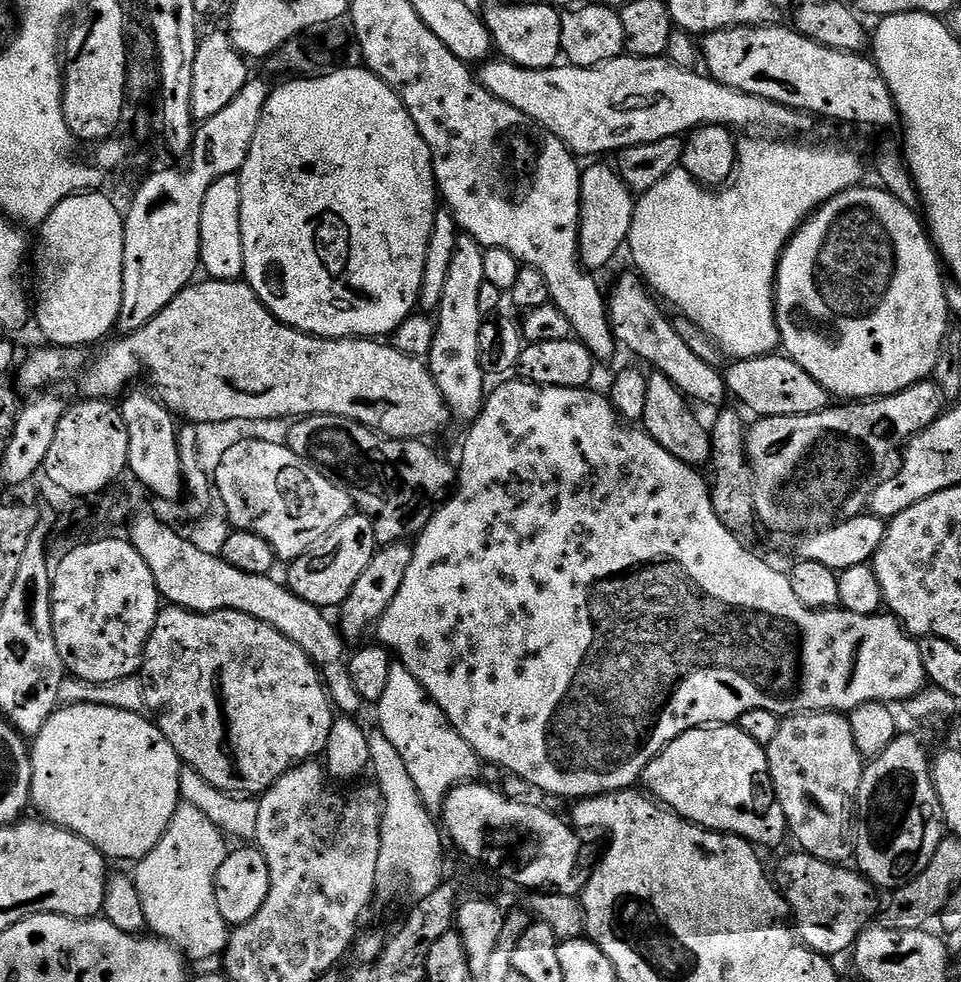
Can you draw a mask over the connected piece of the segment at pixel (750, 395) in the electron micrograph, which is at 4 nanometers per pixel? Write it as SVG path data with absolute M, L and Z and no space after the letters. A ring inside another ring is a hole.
M765 354L748 360L736 358L731 363L722 372L727 391L732 400L737 400L737 405L745 404L753 412L753 417L805 416L829 407L829 392L787 355Z

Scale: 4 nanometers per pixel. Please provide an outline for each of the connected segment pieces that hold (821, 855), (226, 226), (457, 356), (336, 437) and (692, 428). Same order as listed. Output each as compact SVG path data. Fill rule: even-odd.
M801 712L795 716L781 719L778 726L778 734L774 737L774 742L766 746L768 754L768 778L770 781L771 791L774 793L774 800L777 800L779 811L786 814L788 823L788 832L797 840L799 847L803 851L809 852L814 858L825 860L831 864L841 866L847 865L856 855L856 823L858 820L858 801L860 799L860 783L864 777L866 767L865 757L860 755L858 746L854 746L854 730L850 730L848 716L843 712Z
M239 175L218 178L206 190L200 219L200 268L209 280L240 280L244 274L242 246L242 190Z
M457 235L454 258L450 258L450 271L446 273L446 286L438 309L436 337L426 357L434 382L448 403L448 411L465 422L475 420L486 399L486 377L478 362L478 334L482 323L478 300L484 284L482 258L484 249L472 236Z
M305 416L293 424L296 425L286 437L288 449L303 460L325 469L332 468L332 472L327 473L328 480L345 488L353 505L372 519L377 545L403 544L419 537L457 483L457 465L453 461L451 464L446 457L439 456L428 445L431 443L424 440L393 440L391 436L382 436L365 424L341 416Z
M658 371L647 373L648 385L646 386L646 414L642 421L643 431L653 436L662 447L670 450L674 458L678 458L683 464L695 468L702 468L712 459L712 437L709 429L696 421L696 416L691 412L689 401L676 388L674 382Z

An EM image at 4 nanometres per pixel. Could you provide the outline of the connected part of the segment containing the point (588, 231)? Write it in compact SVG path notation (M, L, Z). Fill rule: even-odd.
M592 162L580 173L580 263L593 274L600 271L628 242L637 201L619 171L604 162Z

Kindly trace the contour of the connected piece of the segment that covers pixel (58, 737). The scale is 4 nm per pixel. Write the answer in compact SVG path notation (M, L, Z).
M70 704L57 707L52 717L46 722L46 726L42 726L42 730L31 741L30 751L32 754L31 803L34 808L40 811L37 813L49 824L56 824L59 828L65 828L86 838L86 842L90 842L106 858L112 859L113 856L116 860L124 860L127 856L139 858L150 854L150 850L154 850L154 846L158 846L162 834L174 818L174 810L182 802L180 796L180 771L182 769L180 755L174 750L174 746L170 746L170 742L164 737L162 730L156 727L147 715L139 712L127 712L101 704Z

